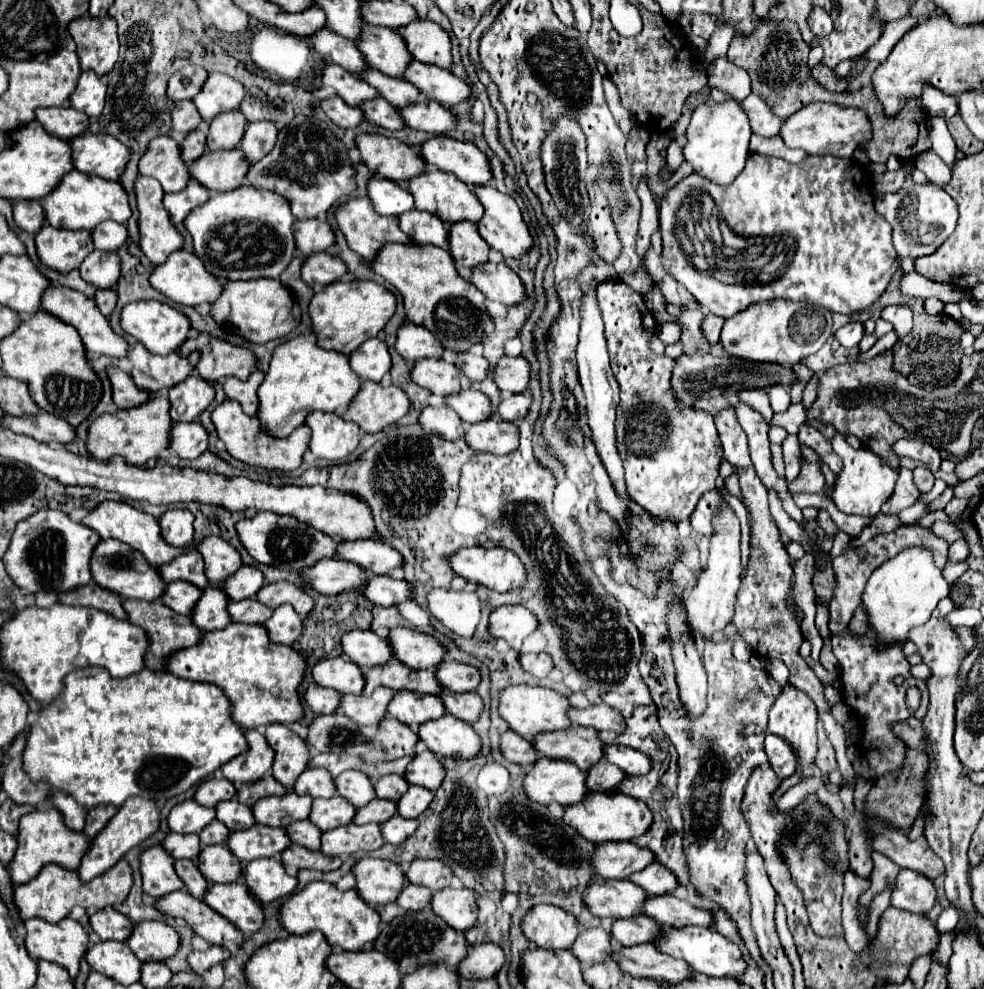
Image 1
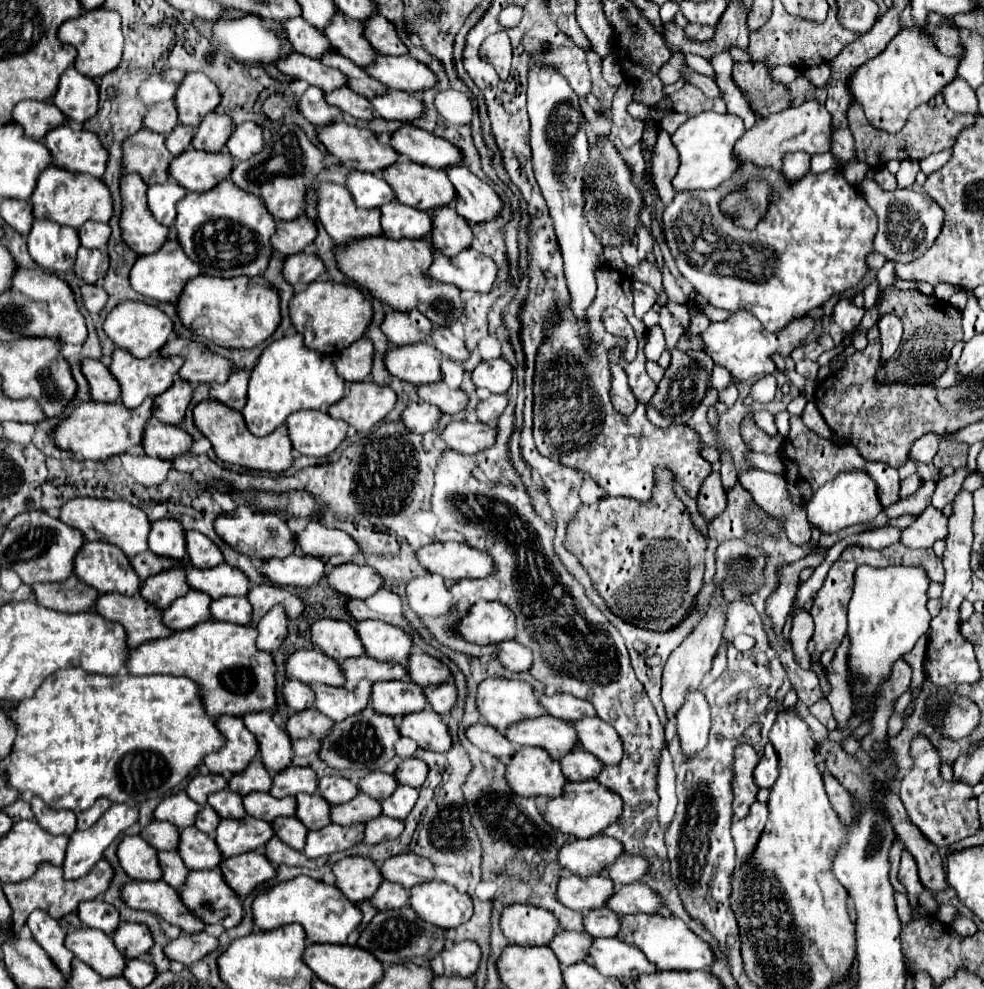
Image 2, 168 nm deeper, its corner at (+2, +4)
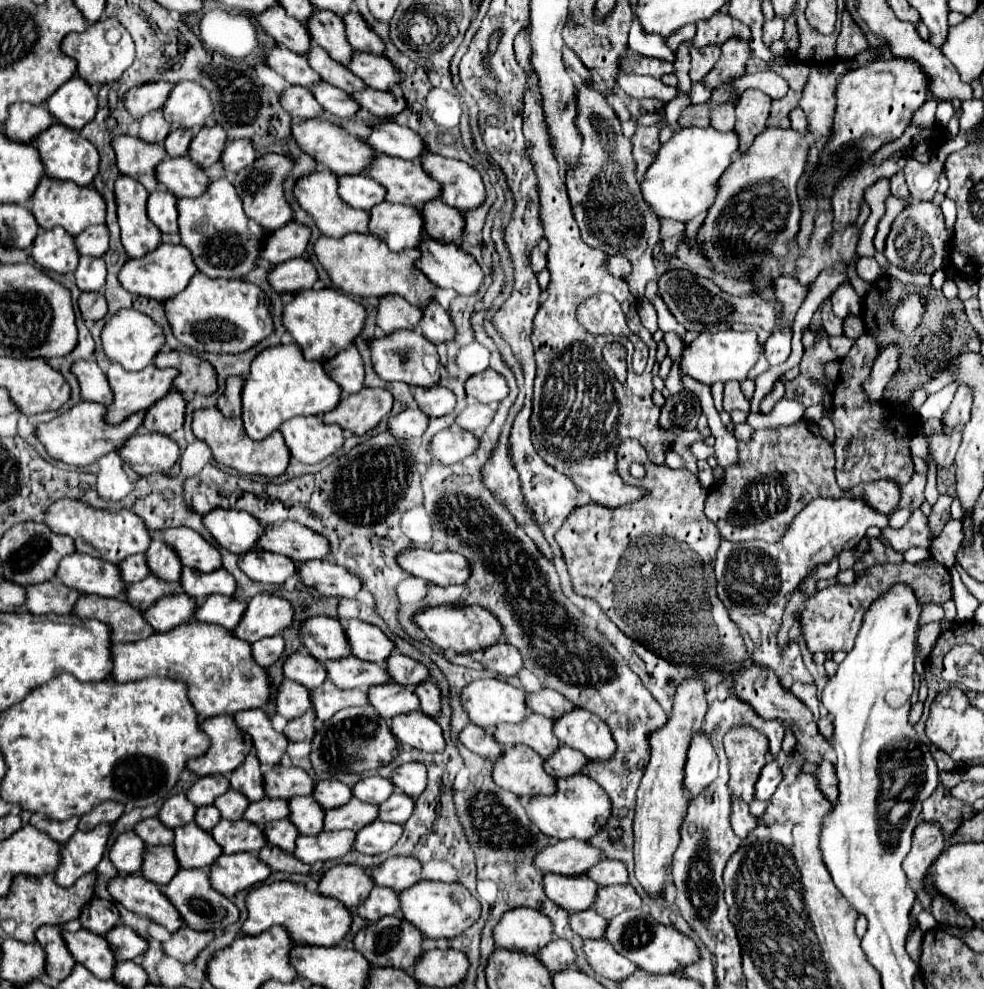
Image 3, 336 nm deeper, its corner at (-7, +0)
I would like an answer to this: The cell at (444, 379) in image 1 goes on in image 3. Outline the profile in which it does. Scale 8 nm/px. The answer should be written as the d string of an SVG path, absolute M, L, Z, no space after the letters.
M399 330L395 334L375 338L369 348L375 372L387 382L405 382L409 386L435 386L441 380L441 362L437 348L419 330Z

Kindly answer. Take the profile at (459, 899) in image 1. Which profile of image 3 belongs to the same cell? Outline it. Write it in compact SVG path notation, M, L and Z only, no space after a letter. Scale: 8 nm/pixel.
M421 880L419 884L401 892L401 912L403 916L413 922L427 938L455 938L463 934L469 926L479 920L481 904L463 884L445 884L445 882L431 882Z

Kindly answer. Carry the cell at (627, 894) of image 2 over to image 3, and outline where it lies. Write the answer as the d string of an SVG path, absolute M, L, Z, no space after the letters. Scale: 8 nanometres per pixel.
M623 884L623 886L605 886L599 888L597 892L597 900L595 900L595 910L611 920L611 916L617 916L623 910L629 908L641 908L643 900L639 898L637 890L631 884Z

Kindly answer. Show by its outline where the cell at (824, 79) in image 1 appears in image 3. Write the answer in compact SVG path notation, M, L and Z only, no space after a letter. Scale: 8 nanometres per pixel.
M789 90L783 98L773 100L771 106L771 116L767 120L767 126L779 126L779 128L789 128L789 114L793 108L797 108L801 100L801 92Z

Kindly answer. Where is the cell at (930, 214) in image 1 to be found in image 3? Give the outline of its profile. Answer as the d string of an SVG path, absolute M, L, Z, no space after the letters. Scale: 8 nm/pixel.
M911 202L891 224L891 232L885 244L885 258L911 274L933 274L949 262L947 226L941 208L933 202Z

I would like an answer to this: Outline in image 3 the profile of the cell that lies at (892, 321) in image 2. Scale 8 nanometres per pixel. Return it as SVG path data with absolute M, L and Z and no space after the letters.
M891 344L879 352L871 370L871 378L865 382L865 392L869 394L869 398L881 400L883 388L899 370L899 352L899 344Z

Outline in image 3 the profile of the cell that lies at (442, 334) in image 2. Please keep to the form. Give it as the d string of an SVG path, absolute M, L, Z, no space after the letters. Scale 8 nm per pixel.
M439 302L429 304L429 306L423 310L423 320L419 322L419 330L421 330L423 336L427 336L427 340L431 340L433 344L455 340L455 326L453 326L451 318L447 316L447 312L441 308Z

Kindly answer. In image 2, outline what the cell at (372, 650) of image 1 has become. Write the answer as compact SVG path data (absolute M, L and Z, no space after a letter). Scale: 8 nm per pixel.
M320 618L310 626L310 632L314 646L318 646L326 656L338 662L364 654L358 634L354 632L354 626L350 622Z

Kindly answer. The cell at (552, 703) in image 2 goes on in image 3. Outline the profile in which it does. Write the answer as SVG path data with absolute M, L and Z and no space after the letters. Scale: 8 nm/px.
M543 688L539 694L529 694L527 706L533 712L543 714L551 720L557 720L559 716L563 716L563 712L567 712L567 708L575 708L575 704L571 704L571 700L567 700L563 694L559 694L555 690L547 690L547 688Z

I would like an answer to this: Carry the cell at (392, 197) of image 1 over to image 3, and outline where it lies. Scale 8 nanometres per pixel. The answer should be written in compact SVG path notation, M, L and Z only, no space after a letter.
M365 174L341 176L341 180L339 180L339 196L351 208L371 210L375 204L385 200L385 192L387 190L379 182L371 180Z

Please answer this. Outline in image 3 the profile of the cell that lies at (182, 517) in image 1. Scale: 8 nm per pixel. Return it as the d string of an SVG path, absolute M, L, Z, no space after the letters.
M153 540L147 550L147 564L151 568L151 574L163 578L165 582L177 582L179 572L183 570L181 560L163 544L163 540Z

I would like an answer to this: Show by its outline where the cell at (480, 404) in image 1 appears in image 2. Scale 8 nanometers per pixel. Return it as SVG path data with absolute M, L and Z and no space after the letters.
M444 382L420 386L418 396L422 402L434 404L444 414L456 414L456 412L464 410L468 404L468 394L464 394L462 390L452 390Z

